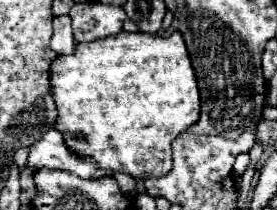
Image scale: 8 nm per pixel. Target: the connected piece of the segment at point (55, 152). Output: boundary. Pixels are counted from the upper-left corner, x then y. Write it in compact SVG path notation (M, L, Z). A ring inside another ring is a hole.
M49 129L49 133L45 133L45 137L41 137L41 141L37 141L31 147L27 165L31 169L61 169L61 171L69 171L75 173L83 179L91 179L93 173L97 171L97 163L93 161L93 157L81 157L77 153L73 153L61 133L57 129Z

